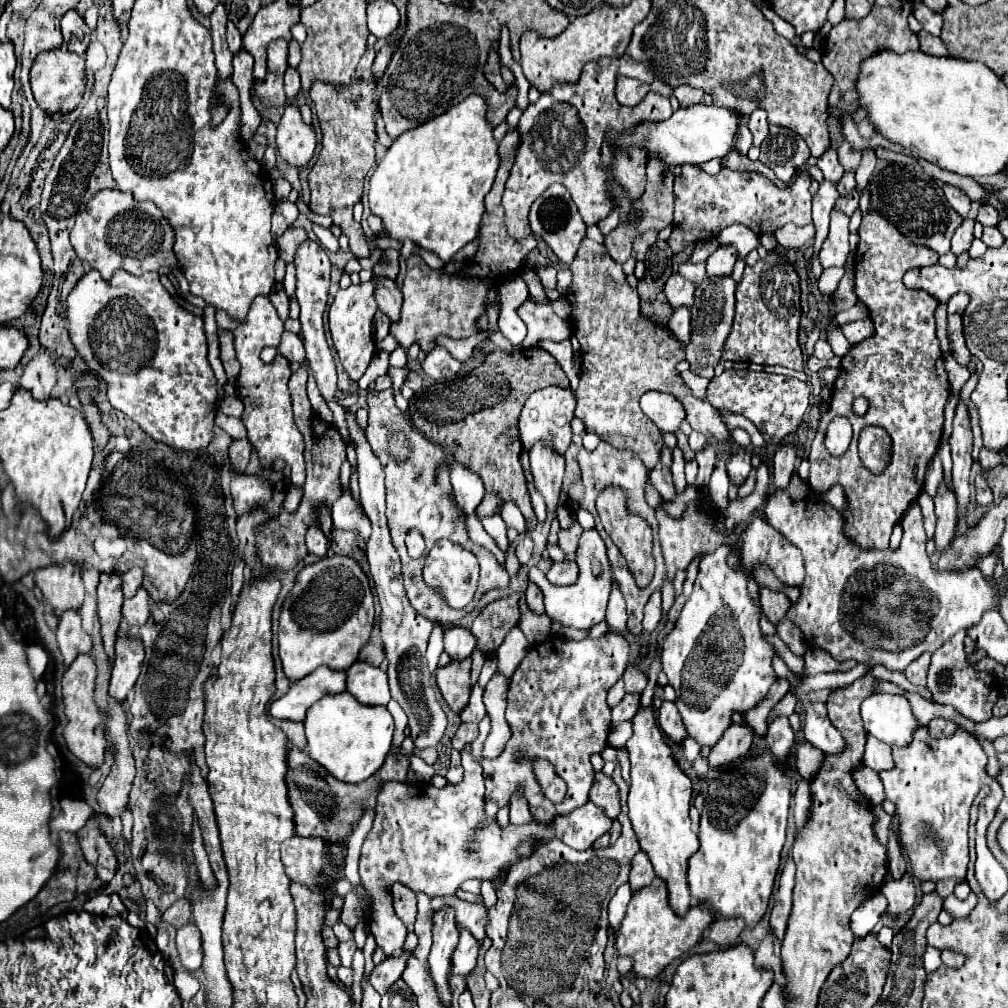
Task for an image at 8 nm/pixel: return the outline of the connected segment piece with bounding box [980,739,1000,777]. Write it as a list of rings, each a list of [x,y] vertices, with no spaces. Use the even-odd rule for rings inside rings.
[[[980,739],[980,741],[982,741],[982,747],[984,747],[986,753],[988,753],[986,772],[990,777],[998,777],[996,773],[1000,773],[1000,761],[998,761],[998,757],[996,757],[996,749],[994,749],[992,741],[986,741],[986,739]]]

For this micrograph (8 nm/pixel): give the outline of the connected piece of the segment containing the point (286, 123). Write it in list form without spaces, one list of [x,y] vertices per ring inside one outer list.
[[[286,105],[286,111],[278,123],[276,135],[278,151],[290,165],[306,165],[316,149],[316,135],[310,125],[304,125],[296,105]]]

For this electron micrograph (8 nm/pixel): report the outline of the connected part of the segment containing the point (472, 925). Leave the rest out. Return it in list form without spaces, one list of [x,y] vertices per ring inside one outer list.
[[[456,895],[454,897],[432,897],[431,906],[434,911],[440,909],[442,905],[452,905],[456,909],[456,921],[464,929],[474,933],[474,937],[478,941],[484,939],[484,925],[486,925],[486,909],[484,909],[484,905],[460,901]]]

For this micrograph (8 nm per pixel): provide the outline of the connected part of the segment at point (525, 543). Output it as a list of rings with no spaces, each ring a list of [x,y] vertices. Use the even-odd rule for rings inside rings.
[[[520,537],[518,541],[516,541],[516,545],[514,545],[514,551],[516,551],[516,557],[518,557],[518,561],[524,565],[524,563],[528,563],[530,561],[530,557],[532,557],[532,539],[530,537]]]

